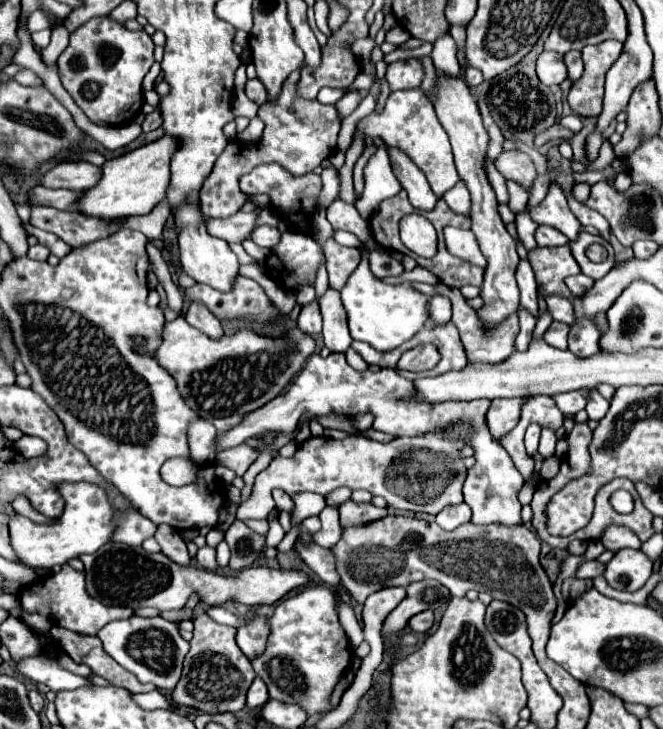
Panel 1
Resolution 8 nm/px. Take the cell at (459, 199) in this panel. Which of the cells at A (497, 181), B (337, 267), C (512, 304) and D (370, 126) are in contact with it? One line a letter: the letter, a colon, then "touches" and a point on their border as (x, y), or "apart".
A: apart
B: apart
C: touches (469, 194)
D: touches (450, 188)

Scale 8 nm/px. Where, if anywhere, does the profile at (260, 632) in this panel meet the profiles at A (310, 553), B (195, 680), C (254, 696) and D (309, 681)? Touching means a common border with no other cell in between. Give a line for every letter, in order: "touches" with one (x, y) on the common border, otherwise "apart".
A: apart
B: touches (239, 646)
C: apart
D: touches (266, 640)

